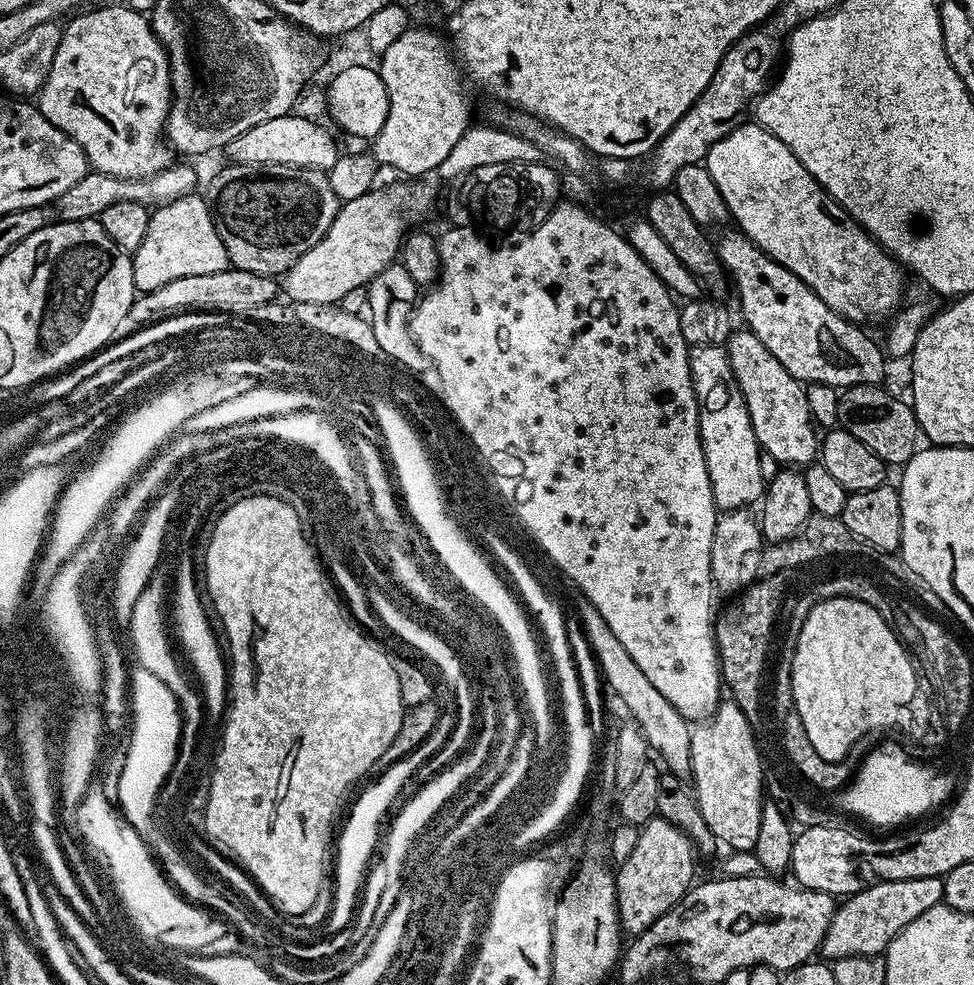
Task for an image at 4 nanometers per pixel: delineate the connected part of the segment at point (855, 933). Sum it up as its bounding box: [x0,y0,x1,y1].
[819,876,944,962]

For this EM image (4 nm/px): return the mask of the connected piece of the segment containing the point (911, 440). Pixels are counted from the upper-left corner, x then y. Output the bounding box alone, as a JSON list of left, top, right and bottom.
[838,384,918,466]

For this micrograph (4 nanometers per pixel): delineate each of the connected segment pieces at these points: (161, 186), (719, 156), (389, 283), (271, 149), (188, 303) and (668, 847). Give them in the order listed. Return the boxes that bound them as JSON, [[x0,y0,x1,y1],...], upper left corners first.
[[55,162,197,220],[706,122,904,326],[366,262,426,368],[226,114,342,169],[123,266,278,330],[615,818,694,938]]

